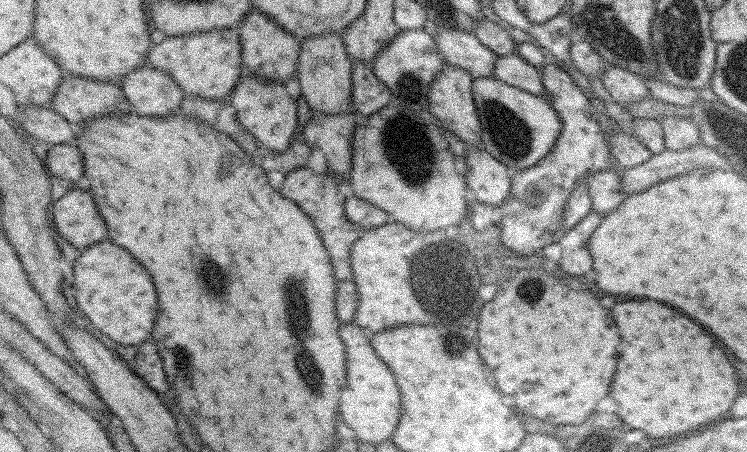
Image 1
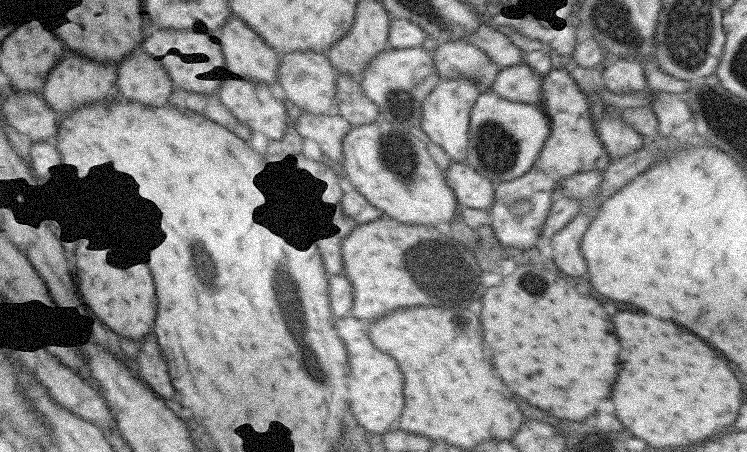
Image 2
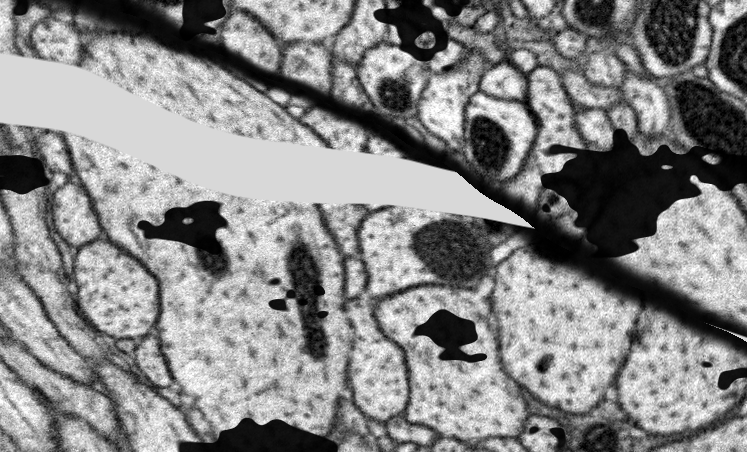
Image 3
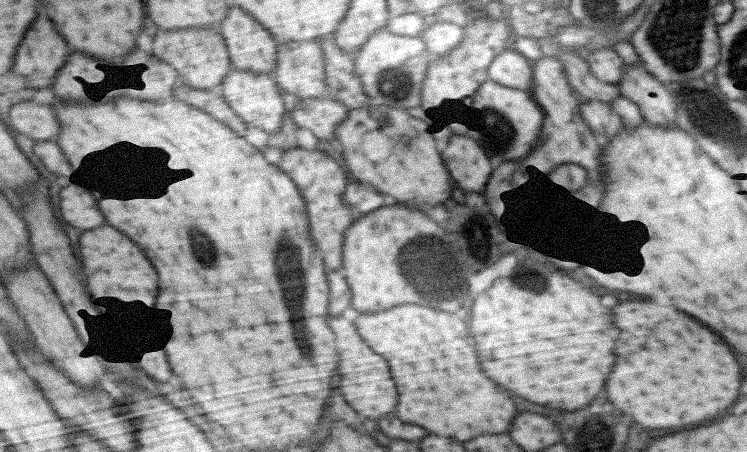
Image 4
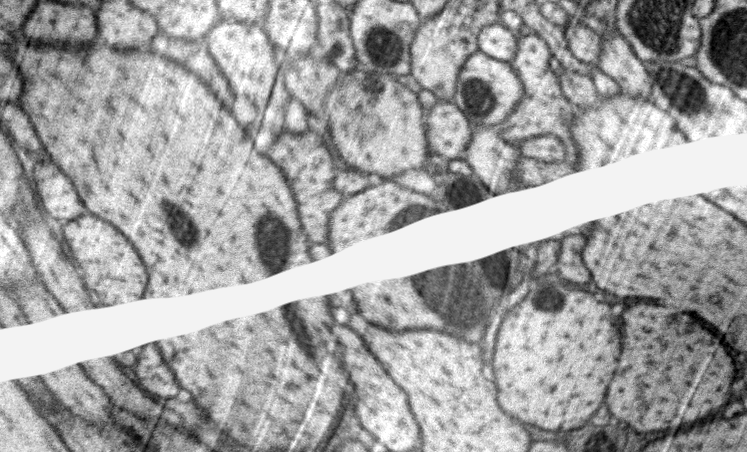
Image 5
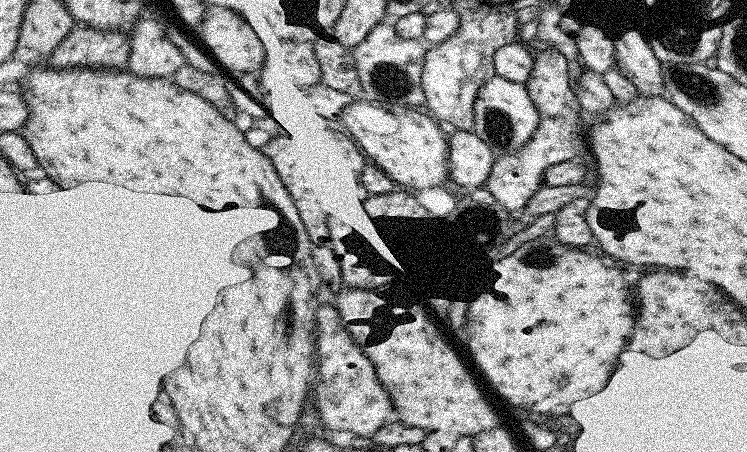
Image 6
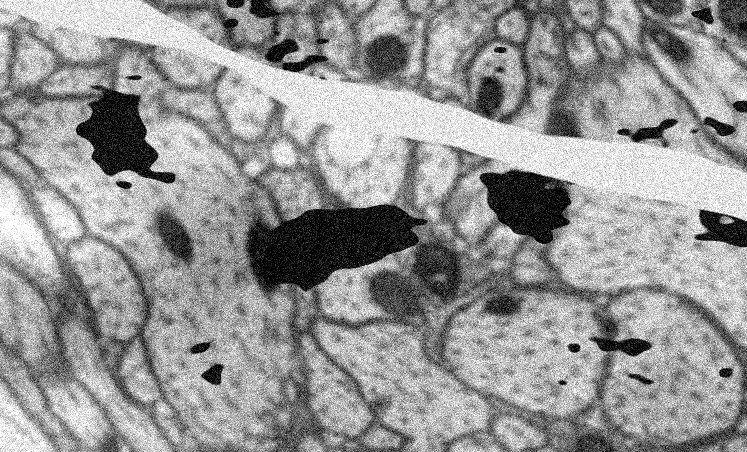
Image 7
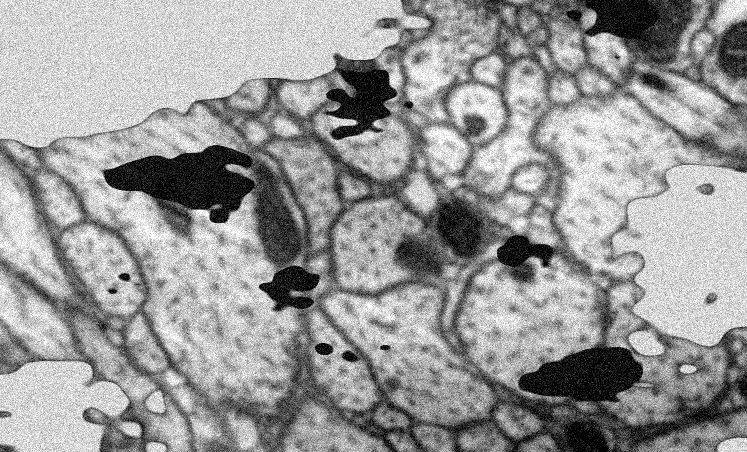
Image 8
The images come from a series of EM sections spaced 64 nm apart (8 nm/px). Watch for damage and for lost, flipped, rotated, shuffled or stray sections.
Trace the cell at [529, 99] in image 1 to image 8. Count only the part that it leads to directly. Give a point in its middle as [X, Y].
[480, 111]

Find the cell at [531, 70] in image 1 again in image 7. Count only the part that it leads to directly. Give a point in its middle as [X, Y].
[515, 25]

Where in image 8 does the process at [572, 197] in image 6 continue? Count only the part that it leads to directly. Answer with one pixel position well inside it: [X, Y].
[513, 204]

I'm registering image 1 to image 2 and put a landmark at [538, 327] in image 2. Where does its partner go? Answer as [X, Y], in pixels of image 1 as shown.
[533, 334]

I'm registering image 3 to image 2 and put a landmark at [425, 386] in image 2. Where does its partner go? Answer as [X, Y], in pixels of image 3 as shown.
[435, 381]

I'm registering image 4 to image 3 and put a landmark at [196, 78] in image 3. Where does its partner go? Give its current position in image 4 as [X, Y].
[181, 133]

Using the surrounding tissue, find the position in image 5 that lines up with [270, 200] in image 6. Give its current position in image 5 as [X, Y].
[270, 206]

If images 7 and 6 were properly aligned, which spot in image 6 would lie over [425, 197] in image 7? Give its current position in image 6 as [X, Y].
[460, 173]

